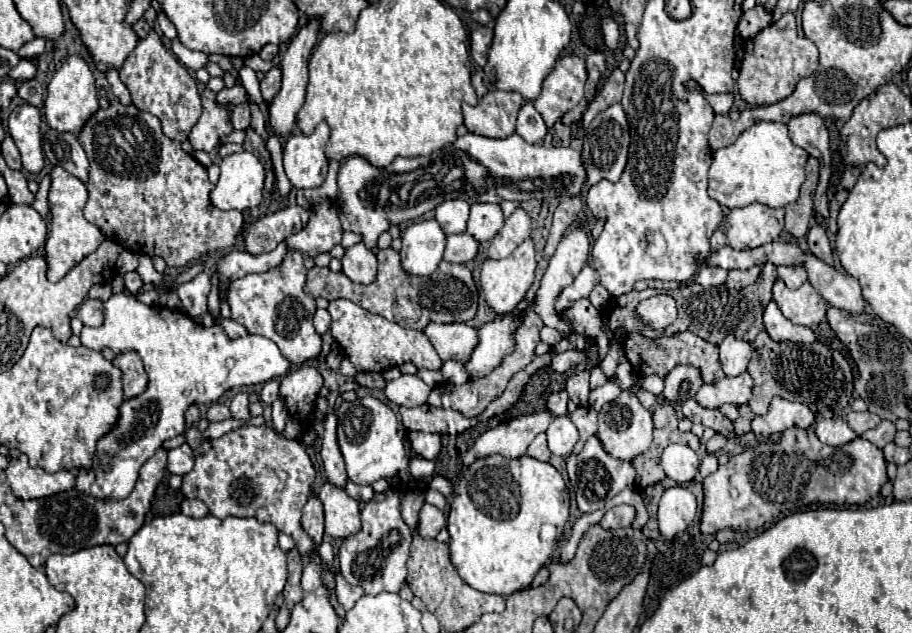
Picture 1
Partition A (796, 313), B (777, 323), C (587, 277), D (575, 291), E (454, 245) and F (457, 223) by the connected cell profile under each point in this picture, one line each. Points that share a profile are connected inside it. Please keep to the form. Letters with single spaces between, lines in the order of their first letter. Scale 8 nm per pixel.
A
B
C D
E
F

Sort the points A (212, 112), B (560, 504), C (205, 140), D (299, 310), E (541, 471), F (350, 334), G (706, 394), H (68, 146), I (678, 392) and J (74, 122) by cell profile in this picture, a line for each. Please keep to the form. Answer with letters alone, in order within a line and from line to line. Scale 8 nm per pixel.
A C
B E
D
F
G
H
I
J

